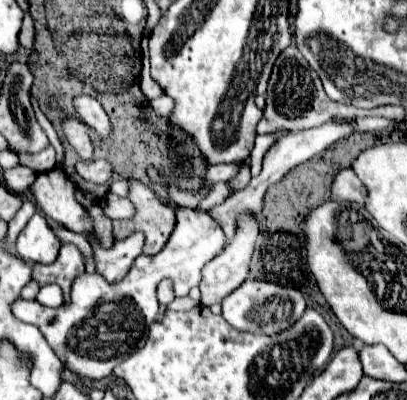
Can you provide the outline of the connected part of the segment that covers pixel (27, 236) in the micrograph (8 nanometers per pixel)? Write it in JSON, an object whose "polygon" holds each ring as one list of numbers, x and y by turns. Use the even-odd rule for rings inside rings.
{"polygon":[[38,211,16,239,16,253,34,263,52,263,58,257,60,239,50,229,46,217]]}

